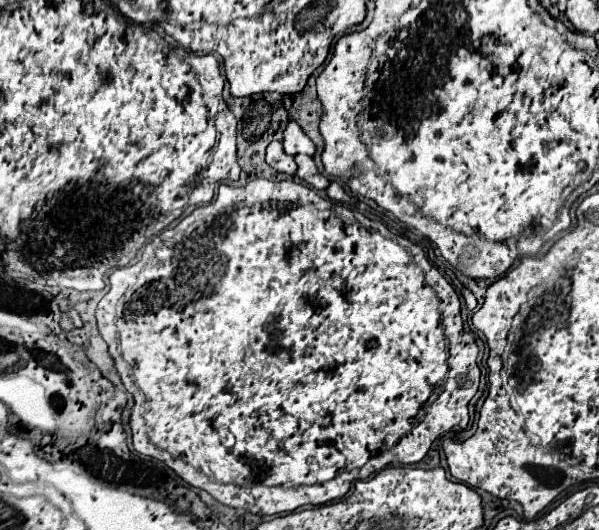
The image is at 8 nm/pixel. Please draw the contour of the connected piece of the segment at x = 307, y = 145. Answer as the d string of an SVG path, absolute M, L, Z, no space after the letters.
M288 121L286 129L284 129L282 145L288 155L296 155L296 153L314 155L314 143L306 137L306 133L294 121Z

